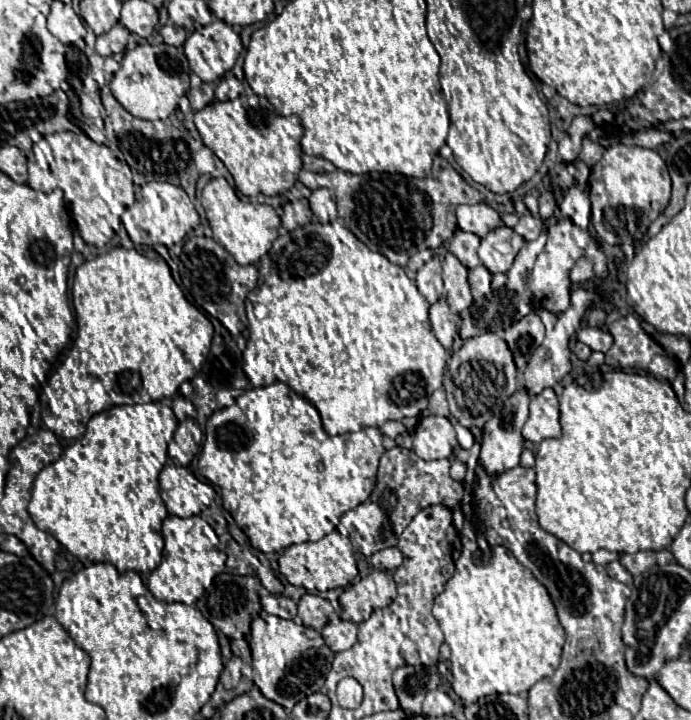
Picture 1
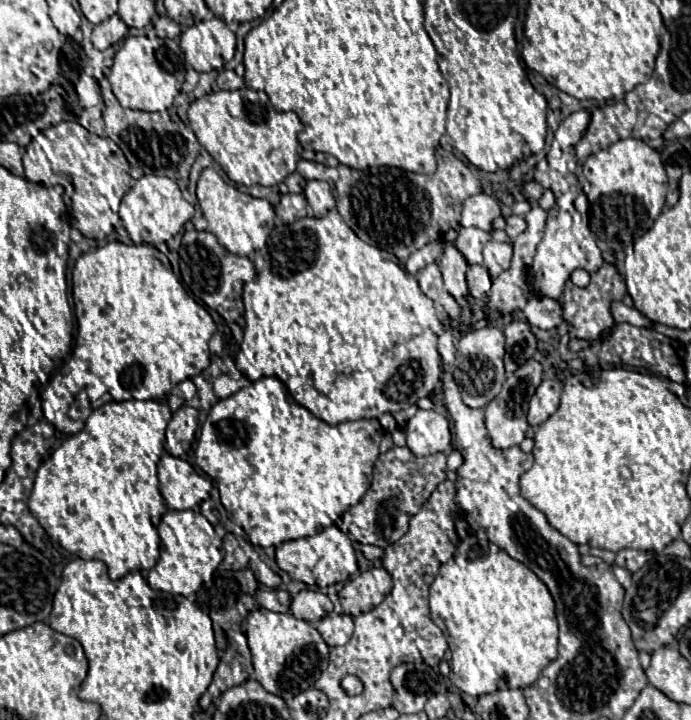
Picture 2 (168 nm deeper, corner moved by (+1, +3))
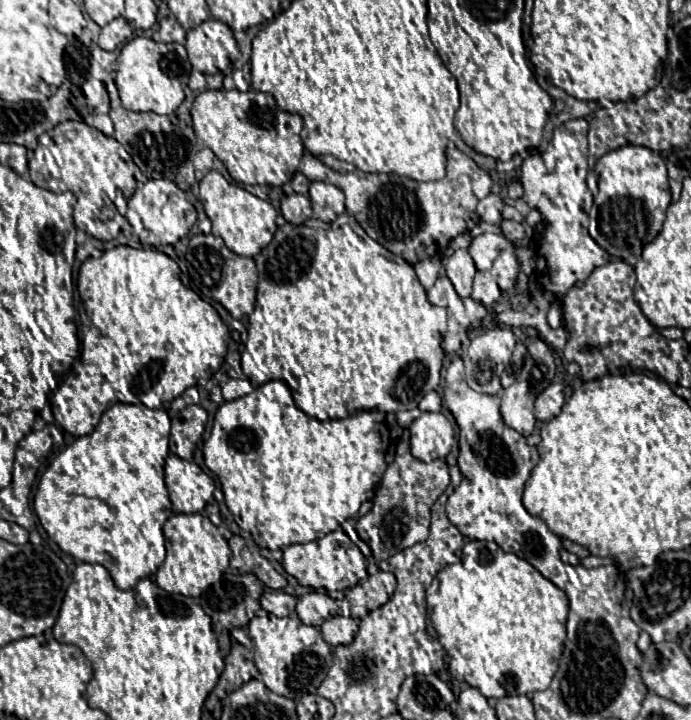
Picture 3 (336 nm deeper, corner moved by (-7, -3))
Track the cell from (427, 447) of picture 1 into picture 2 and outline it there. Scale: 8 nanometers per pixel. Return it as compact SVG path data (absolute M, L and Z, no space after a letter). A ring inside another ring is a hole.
M418 409L406 425L406 445L416 457L432 455L450 449L450 423L436 411Z

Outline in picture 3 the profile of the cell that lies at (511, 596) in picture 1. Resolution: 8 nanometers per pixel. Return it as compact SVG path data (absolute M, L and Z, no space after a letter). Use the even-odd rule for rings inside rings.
M470 541L460 563L438 571L426 591L426 601L432 627L452 659L450 673L460 683L476 687L488 699L498 699L500 687L506 695L528 695L550 685L564 649L568 599L564 591L544 579L530 563L496 545L492 549L486 541Z

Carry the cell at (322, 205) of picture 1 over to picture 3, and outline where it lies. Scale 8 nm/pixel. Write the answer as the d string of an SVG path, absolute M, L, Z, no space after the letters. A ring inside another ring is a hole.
M314 181L310 185L310 201L312 201L312 209L314 209L314 217L320 221L330 223L332 219L336 219L338 215L342 215L344 209L344 193L332 185L332 183L324 183L324 181Z

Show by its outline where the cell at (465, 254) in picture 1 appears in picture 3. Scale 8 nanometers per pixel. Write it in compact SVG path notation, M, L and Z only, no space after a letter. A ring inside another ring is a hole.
M482 233L472 239L468 251L476 263L476 269L484 271L484 269L490 269L496 255L500 255L500 251L508 247L510 247L510 241L506 237L494 235L494 233Z

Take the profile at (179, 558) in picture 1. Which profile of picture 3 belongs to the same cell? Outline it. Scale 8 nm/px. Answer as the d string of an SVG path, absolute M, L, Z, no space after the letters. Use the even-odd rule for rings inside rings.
M174 513L164 523L166 559L156 573L156 585L168 593L180 593L186 597L198 597L214 583L221 580L230 561L228 540L217 532L207 516L200 513Z

